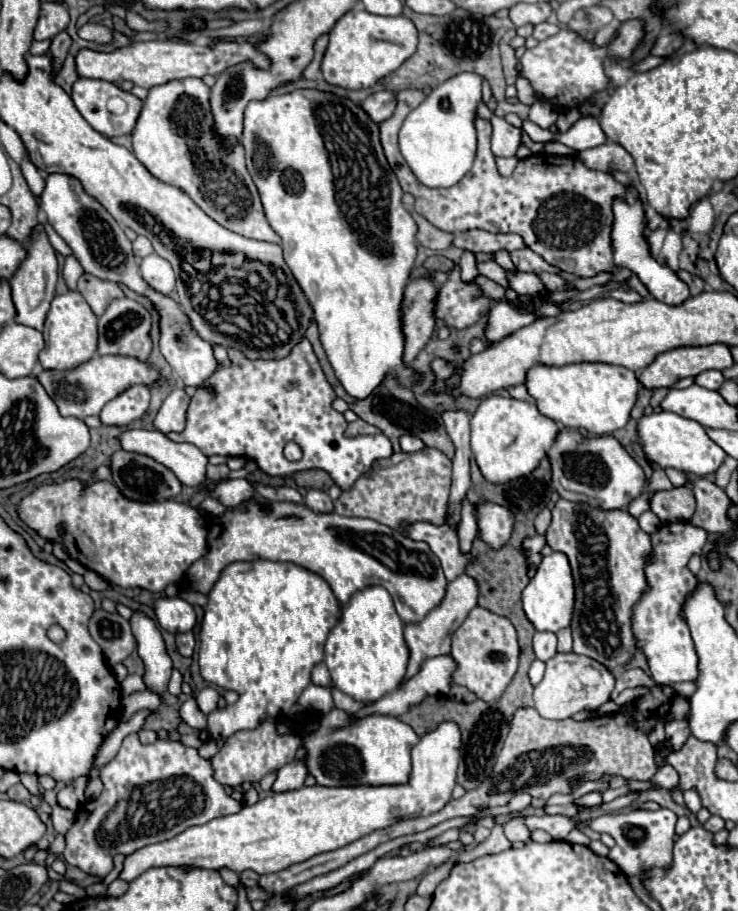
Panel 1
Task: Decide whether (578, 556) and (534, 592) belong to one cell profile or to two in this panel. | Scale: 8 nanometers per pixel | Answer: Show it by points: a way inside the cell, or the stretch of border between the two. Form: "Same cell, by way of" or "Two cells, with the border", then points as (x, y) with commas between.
Two cells, with the border (552, 552), (564, 553), (568, 557), (572, 569), (575, 588), (575, 606), (570, 628)

